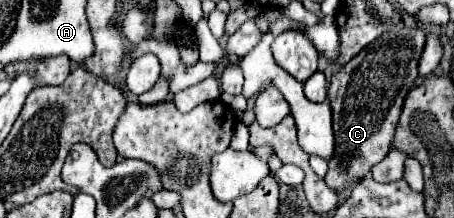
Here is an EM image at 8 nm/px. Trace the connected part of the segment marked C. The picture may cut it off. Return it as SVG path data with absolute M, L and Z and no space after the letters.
M399 26L395 30L383 32L355 58L335 70L329 82L335 152L323 178L329 188L343 192L353 180L369 176L371 168L379 164L391 150L403 100L419 76L417 62L421 58L423 44L425 34L419 28Z

